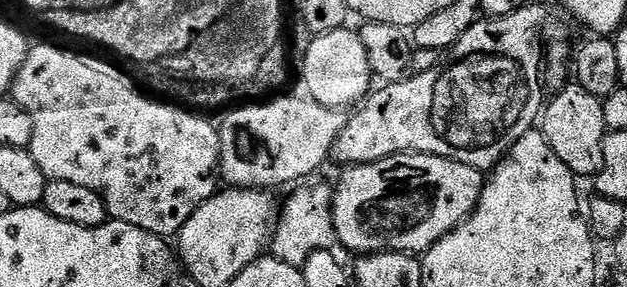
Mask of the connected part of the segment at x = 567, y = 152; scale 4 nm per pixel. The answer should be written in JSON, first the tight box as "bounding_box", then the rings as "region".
{"bounding_box":[539,85,607,177],"region":[[[566,85],[546,102],[539,120],[541,136],[551,145],[555,157],[571,169],[574,176],[596,177],[603,169],[603,141],[607,128],[603,121],[603,100],[587,93],[587,89]]]}

